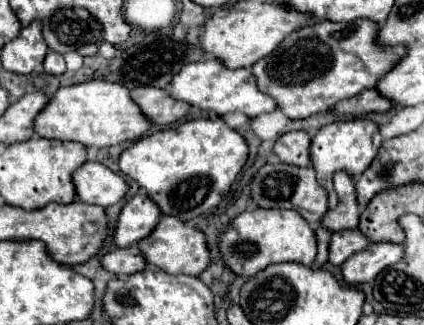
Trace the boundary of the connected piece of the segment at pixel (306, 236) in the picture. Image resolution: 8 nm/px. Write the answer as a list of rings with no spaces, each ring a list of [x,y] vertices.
[[[256,208],[252,212],[242,212],[230,222],[224,234],[220,234],[220,250],[226,266],[234,274],[250,278],[274,262],[298,262],[310,266],[316,258],[316,234],[294,210]]]

